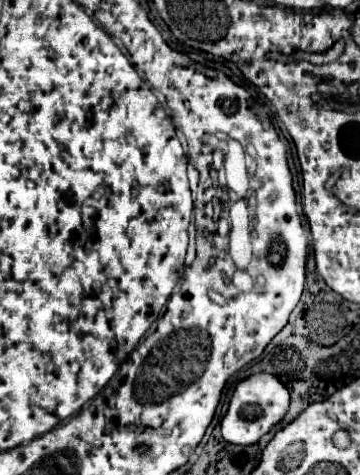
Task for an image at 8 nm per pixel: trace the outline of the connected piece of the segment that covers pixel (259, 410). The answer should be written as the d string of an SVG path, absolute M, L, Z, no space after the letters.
M255 373L243 379L229 401L229 409L221 421L221 435L227 443L233 445L253 445L263 437L273 425L277 425L289 409L289 391L285 385L271 373Z

